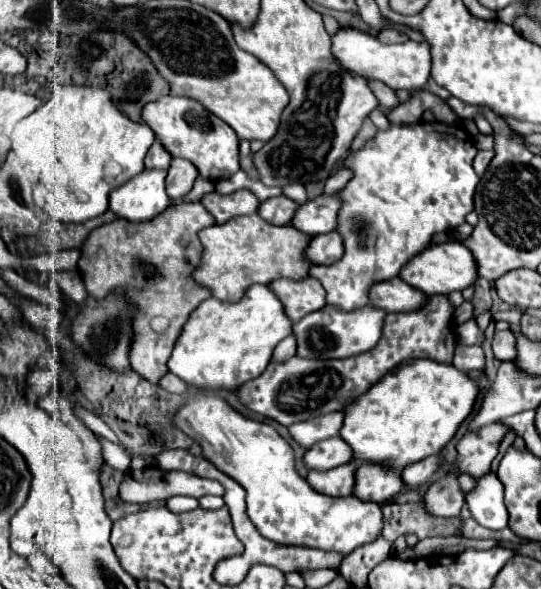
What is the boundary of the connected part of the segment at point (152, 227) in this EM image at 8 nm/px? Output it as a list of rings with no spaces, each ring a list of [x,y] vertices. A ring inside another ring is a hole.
[[[183,203],[169,207],[157,219],[145,223],[131,223],[125,219],[105,223],[91,231],[81,247],[79,273],[89,295],[101,301],[121,289],[123,297],[127,297],[133,305],[129,363],[131,369],[147,381],[157,383],[169,371],[167,361],[183,325],[187,323],[191,311],[211,297],[211,291],[193,279],[193,271],[201,265],[203,253],[199,231],[211,225],[215,225],[215,217],[201,203]],[[141,265],[153,265],[153,269],[157,269],[157,283],[149,283],[153,277],[141,275]]]

